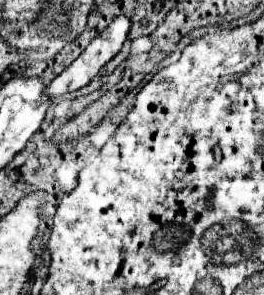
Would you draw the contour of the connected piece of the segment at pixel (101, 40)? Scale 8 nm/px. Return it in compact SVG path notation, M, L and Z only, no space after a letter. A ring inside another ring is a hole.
M117 16L111 26L105 28L67 70L63 70L53 82L47 84L47 98L61 98L87 86L95 76L99 76L101 70L119 54L129 26L131 22L127 16Z

